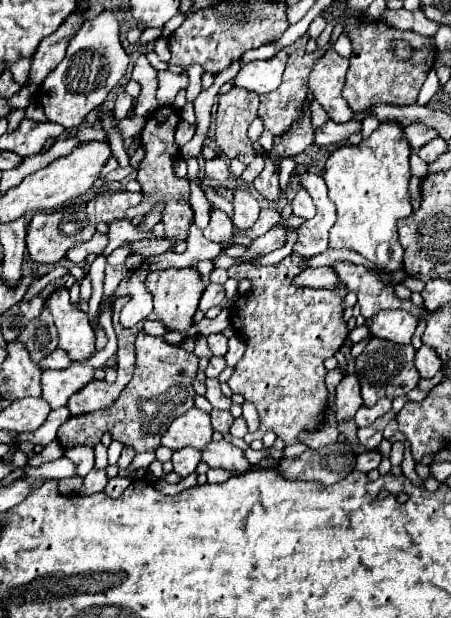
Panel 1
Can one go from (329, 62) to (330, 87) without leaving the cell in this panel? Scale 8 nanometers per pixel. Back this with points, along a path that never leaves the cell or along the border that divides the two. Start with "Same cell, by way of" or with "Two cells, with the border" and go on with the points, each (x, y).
Same cell, by way of (333, 75)

